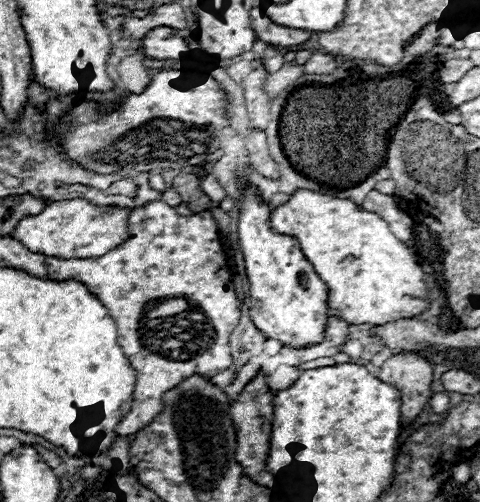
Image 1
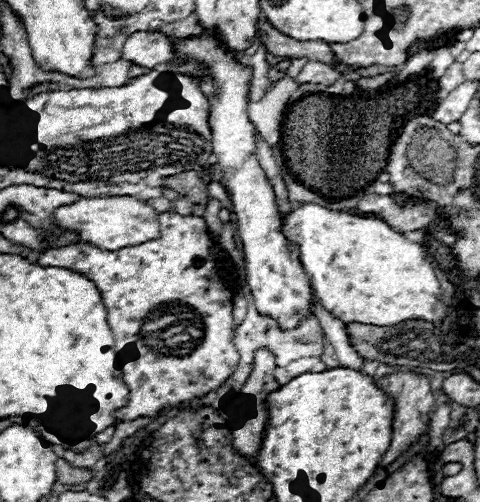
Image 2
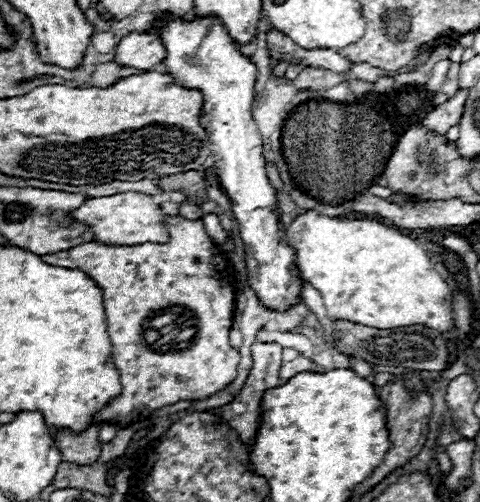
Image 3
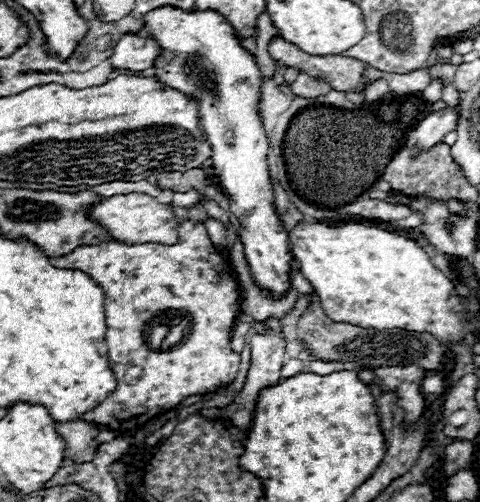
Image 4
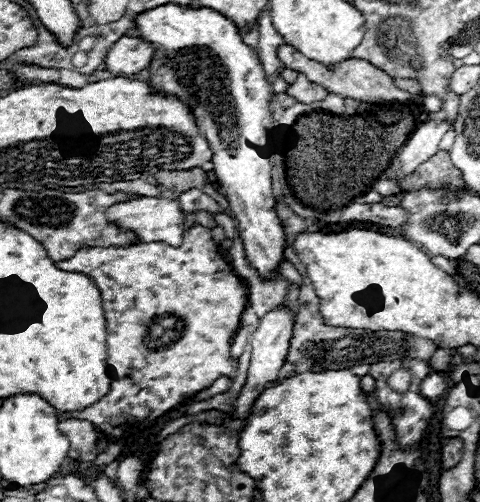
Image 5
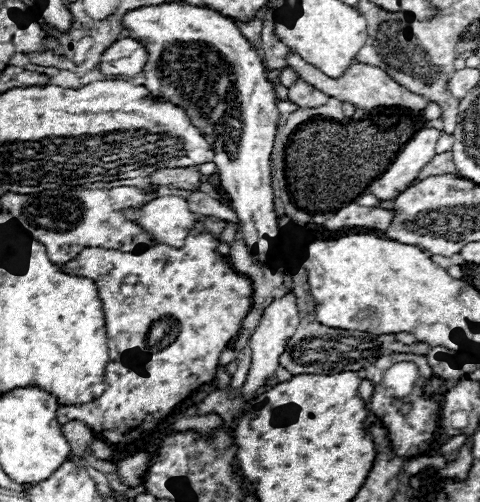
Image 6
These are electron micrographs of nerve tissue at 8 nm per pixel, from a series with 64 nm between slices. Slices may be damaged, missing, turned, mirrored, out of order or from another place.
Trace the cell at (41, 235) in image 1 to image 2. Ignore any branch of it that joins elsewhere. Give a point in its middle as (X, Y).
(112, 224)

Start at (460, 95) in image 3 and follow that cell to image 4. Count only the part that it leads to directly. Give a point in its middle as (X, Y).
(437, 125)

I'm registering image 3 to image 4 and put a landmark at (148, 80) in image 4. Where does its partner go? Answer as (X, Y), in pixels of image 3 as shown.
(148, 80)

